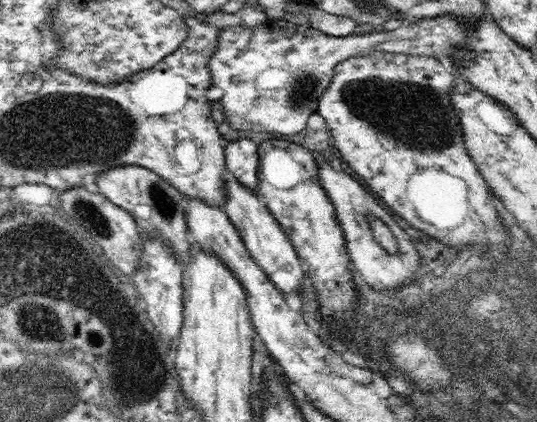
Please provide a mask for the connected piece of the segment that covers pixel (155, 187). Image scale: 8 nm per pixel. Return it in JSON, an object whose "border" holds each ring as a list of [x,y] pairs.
{"border":[[[120,165],[102,173],[97,171],[95,181],[99,193],[103,193],[112,203],[132,214],[138,227],[148,236],[160,238],[164,244],[168,244],[179,261],[186,264],[191,254],[191,244],[186,240],[186,207],[189,197],[182,195],[151,169],[139,165]]]}

